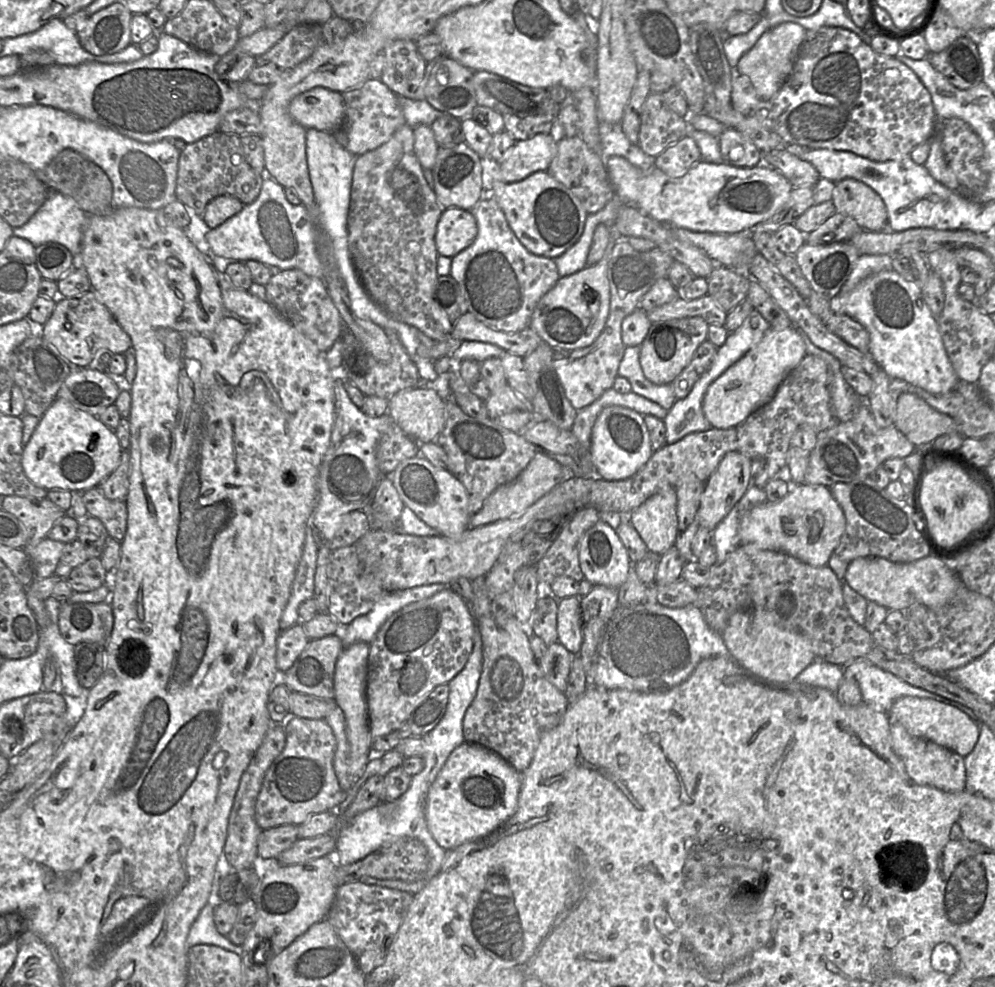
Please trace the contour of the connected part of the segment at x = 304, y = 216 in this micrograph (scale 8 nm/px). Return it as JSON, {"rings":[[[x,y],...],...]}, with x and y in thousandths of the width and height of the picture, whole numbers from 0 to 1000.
{"rings":[[[318,131],[309,132],[308,157],[312,182],[322,213],[318,226],[305,207],[292,207],[287,201],[286,190],[267,178],[254,206],[245,208],[240,216],[207,237],[211,251],[218,259],[231,264],[257,263],[268,270],[278,270],[283,275],[301,273],[310,280],[319,282],[325,282],[325,261],[331,257],[347,284],[355,317],[384,333],[396,335],[413,364],[420,360],[436,366],[434,353],[418,340],[420,333],[386,319],[372,304],[357,280],[350,254],[349,223],[359,159],[348,152],[335,135]]]}

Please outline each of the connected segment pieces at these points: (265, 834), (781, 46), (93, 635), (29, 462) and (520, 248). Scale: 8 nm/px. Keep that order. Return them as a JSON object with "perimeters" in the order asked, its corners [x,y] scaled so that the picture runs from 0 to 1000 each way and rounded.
{"perimeters":[[[[285,835],[271,840],[265,840],[259,847],[259,867],[263,869],[278,869],[299,850],[299,837]]],[[[789,22],[770,31],[743,61],[739,73],[753,78],[761,96],[767,101],[780,97],[795,75],[811,31],[801,23]]],[[[108,610],[61,612],[59,638],[65,649],[74,655],[92,650],[107,657],[114,632],[114,617]]],[[[57,402],[24,452],[22,473],[28,485],[40,494],[84,498],[97,493],[115,478],[123,457],[116,438],[98,422]]],[[[485,199],[472,214],[478,222],[479,239],[472,249],[453,261],[452,280],[462,290],[470,316],[488,330],[509,337],[529,333],[541,305],[563,282],[557,263],[537,258],[524,247],[495,200]]]]}

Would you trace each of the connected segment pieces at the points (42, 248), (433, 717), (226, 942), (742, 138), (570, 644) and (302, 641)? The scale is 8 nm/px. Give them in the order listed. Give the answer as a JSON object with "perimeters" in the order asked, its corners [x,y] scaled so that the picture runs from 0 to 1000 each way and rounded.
{"perimeters":[[[[47,245],[35,250],[35,267],[42,282],[57,286],[73,274],[73,259],[62,247]]],[[[438,695],[414,720],[409,733],[414,746],[426,747],[442,732],[450,713],[451,695]]],[[[211,912],[203,920],[190,941],[187,955],[189,958],[215,956],[242,969],[245,966],[242,957],[234,956],[228,948],[220,945],[216,938],[214,927],[217,913],[218,912]]],[[[730,130],[722,141],[727,164],[741,169],[758,169],[767,164],[767,155],[745,134]]],[[[569,605],[561,609],[560,649],[574,663],[582,662],[585,651],[582,605]]],[[[304,631],[282,639],[278,646],[277,673],[281,681],[286,681],[295,673],[297,668],[310,653]]]]}

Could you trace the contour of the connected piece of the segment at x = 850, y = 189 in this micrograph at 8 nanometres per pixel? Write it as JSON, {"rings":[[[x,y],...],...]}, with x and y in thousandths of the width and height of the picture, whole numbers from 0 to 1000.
{"rings":[[[849,180],[840,184],[836,205],[841,215],[856,220],[867,233],[892,232],[892,216],[887,202],[863,182]]]}

